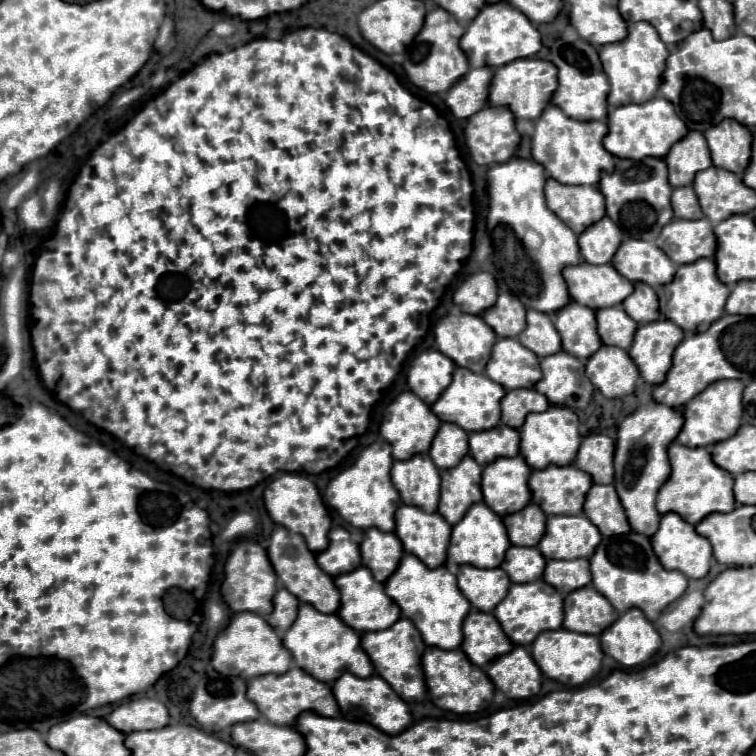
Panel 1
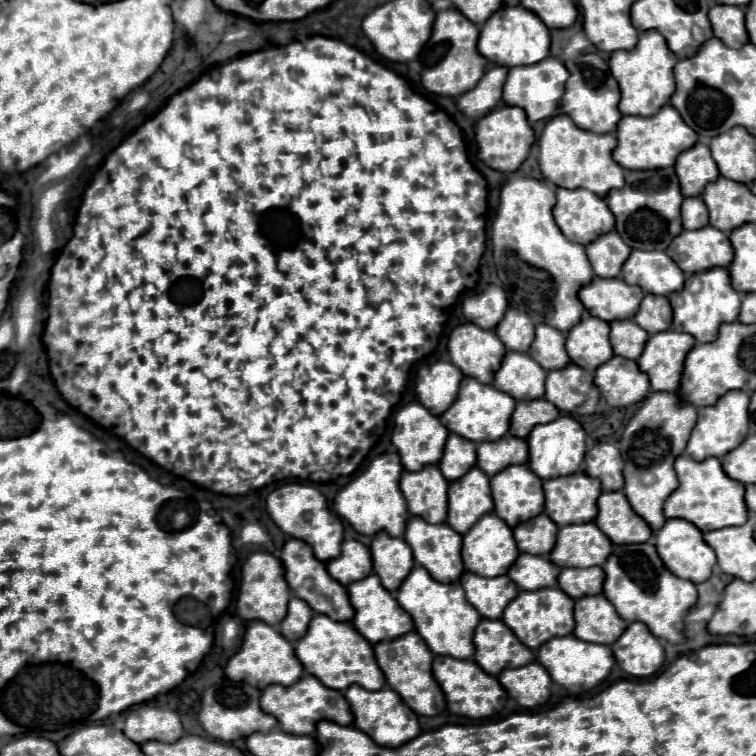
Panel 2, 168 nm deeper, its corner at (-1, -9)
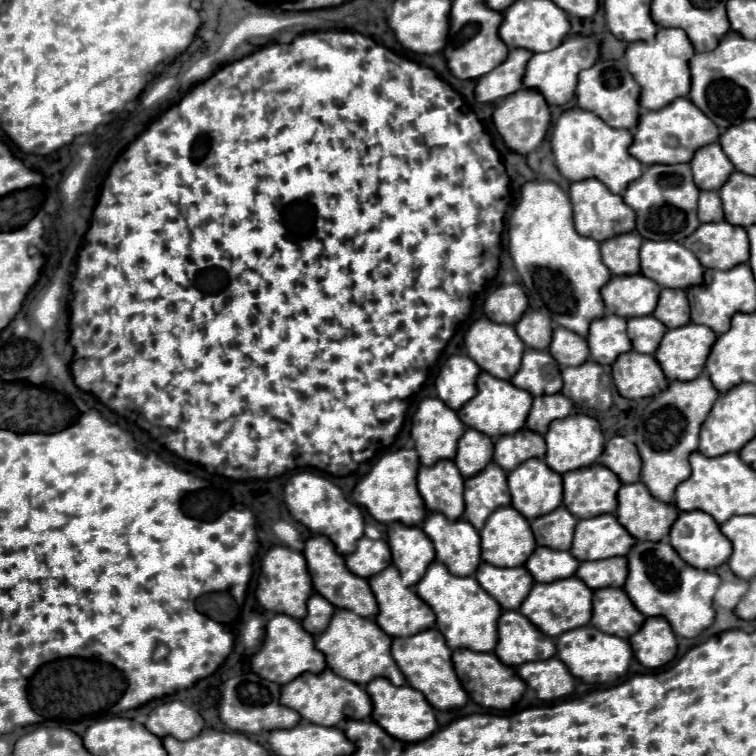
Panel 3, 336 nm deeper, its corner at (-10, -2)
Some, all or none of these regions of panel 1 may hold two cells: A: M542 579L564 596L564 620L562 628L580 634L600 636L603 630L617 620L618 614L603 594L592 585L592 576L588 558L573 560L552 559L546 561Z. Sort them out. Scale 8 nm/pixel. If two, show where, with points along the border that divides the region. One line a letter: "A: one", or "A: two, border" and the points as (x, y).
A: two, border (591, 585), (587, 584), (573, 589), (564, 597)

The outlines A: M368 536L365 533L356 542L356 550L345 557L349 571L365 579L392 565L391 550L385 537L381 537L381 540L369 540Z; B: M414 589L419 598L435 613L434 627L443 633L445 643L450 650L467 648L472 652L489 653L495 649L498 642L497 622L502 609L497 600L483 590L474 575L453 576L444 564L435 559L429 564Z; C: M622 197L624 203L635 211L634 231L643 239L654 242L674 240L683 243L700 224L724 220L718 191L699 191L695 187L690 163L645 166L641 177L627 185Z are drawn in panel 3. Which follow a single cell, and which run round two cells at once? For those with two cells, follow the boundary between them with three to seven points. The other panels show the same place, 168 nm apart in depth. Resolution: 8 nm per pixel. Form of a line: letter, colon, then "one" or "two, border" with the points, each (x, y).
A: one
B: one
C: two, border (700, 191), (697, 198), (696, 216), (701, 223)

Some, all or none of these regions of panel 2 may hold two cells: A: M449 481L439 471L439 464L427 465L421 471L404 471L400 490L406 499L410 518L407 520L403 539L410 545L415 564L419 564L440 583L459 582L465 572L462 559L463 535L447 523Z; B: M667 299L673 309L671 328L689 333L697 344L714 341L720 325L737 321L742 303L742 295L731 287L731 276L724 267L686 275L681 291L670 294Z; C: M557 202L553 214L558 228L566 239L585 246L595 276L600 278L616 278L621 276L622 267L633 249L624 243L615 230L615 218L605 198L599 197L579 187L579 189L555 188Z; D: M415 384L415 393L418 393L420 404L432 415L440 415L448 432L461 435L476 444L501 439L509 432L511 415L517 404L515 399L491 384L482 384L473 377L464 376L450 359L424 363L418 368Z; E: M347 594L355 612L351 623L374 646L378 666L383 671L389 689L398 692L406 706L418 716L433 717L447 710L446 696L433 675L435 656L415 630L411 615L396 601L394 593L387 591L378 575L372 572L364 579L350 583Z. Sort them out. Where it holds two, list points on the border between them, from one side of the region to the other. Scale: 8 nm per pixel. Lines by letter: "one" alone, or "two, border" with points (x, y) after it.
A: two, border (410, 516), (421, 516), (432, 523), (446, 522)
B: one
C: two, border (614, 230), (612, 229), (604, 234), (600, 234), (585, 246)
D: two, border (464, 376), (459, 384), (456, 398), (441, 415)
E: two, border (414, 630), (412, 629), (400, 636), (389, 640), (382, 640), (373, 645)

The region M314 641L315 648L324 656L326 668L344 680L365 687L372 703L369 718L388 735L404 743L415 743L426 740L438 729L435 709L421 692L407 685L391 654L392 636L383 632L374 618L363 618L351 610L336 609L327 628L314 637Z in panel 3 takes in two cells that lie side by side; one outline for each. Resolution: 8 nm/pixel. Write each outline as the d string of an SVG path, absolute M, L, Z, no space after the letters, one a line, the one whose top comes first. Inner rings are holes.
M336 609L327 628L314 637L314 641L315 648L324 656L326 668L344 680L351 680L363 687L377 677L387 679L395 686L406 683L391 654L392 636L383 632L374 618L363 618L351 610Z
M377 677L366 684L365 690L371 697L372 703L372 714L369 718L393 738L404 743L415 743L426 740L438 729L435 709L427 703L421 692L411 688L407 683L403 686L395 686L389 680Z

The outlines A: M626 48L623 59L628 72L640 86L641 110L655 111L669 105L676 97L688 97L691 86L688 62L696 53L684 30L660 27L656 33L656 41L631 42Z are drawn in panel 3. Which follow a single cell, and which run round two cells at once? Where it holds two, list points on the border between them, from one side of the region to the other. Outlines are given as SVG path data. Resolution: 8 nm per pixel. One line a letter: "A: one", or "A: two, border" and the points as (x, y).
A: one

